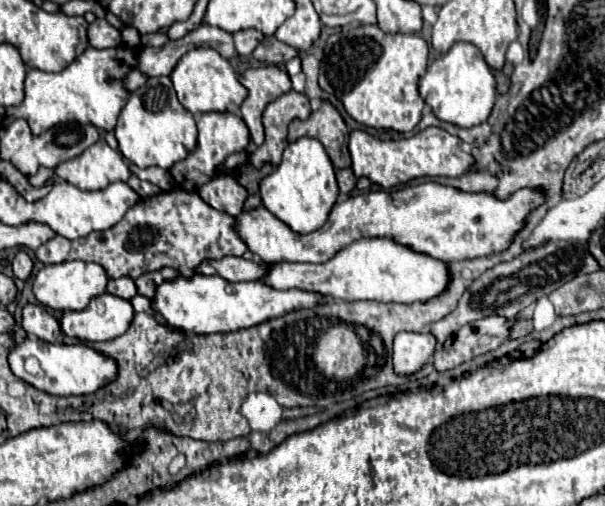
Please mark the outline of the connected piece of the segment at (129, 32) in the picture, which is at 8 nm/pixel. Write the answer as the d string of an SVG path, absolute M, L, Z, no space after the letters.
M122 28L122 42L126 48L138 48L140 46L140 34L136 34L136 30L132 28Z

